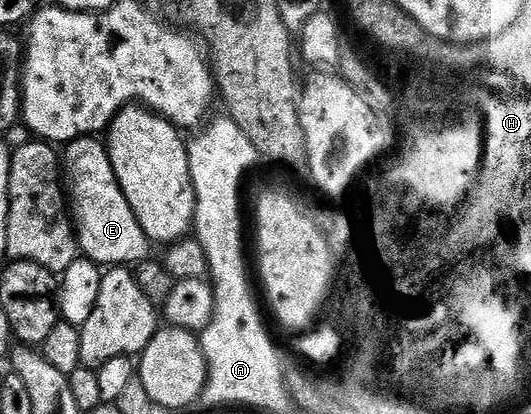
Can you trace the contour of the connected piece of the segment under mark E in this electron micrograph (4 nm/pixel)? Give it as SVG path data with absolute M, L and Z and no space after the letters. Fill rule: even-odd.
M99 138L75 139L73 143L63 148L62 179L66 184L67 194L70 196L70 214L76 228L76 242L80 244L81 252L87 258L97 265L135 265L149 258L149 237L142 229L142 225L138 225L138 217L134 217L130 209L130 201L126 201L122 193L118 185L118 177L114 177L108 148Z

